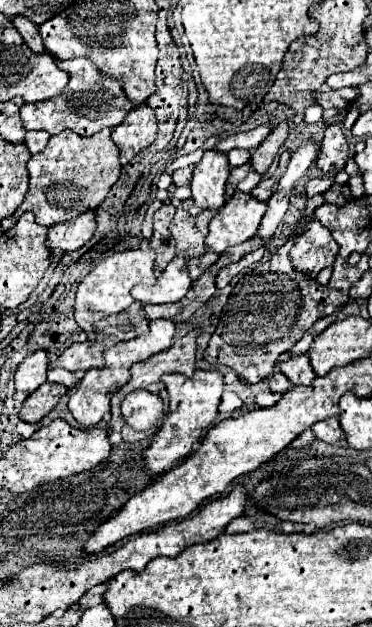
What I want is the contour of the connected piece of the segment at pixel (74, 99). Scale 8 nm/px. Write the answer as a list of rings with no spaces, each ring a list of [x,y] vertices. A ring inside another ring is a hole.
[[[85,58],[57,62],[61,68],[67,68],[69,84],[65,90],[51,100],[37,102],[37,104],[23,104],[21,120],[25,130],[45,130],[49,134],[59,134],[61,130],[69,128],[79,136],[93,136],[99,130],[115,128],[123,122],[127,112],[133,108],[133,102],[125,96],[121,82],[113,78],[105,78],[97,66]]]

